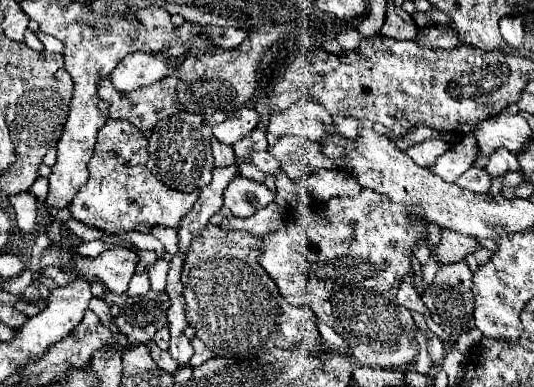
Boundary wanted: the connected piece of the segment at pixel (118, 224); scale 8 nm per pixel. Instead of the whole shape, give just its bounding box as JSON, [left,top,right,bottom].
[68,121,198,235]

